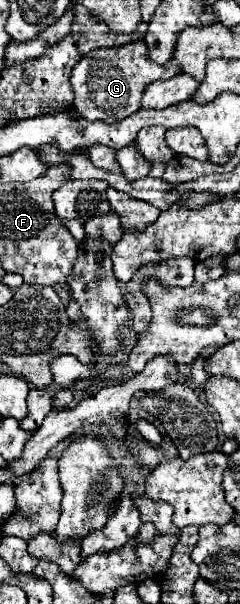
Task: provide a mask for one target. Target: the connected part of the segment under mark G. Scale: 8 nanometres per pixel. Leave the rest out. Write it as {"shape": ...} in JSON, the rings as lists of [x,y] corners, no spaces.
{"shape":[[[142,40],[118,46],[110,56],[108,54],[98,54],[98,58],[94,58],[92,54],[82,56],[70,76],[70,84],[74,88],[74,110],[86,120],[116,122],[140,108],[140,96],[144,92],[144,86],[160,78],[172,78],[180,72],[182,72],[180,66],[172,60],[168,60],[166,64],[152,62],[148,58],[148,46]]]}

